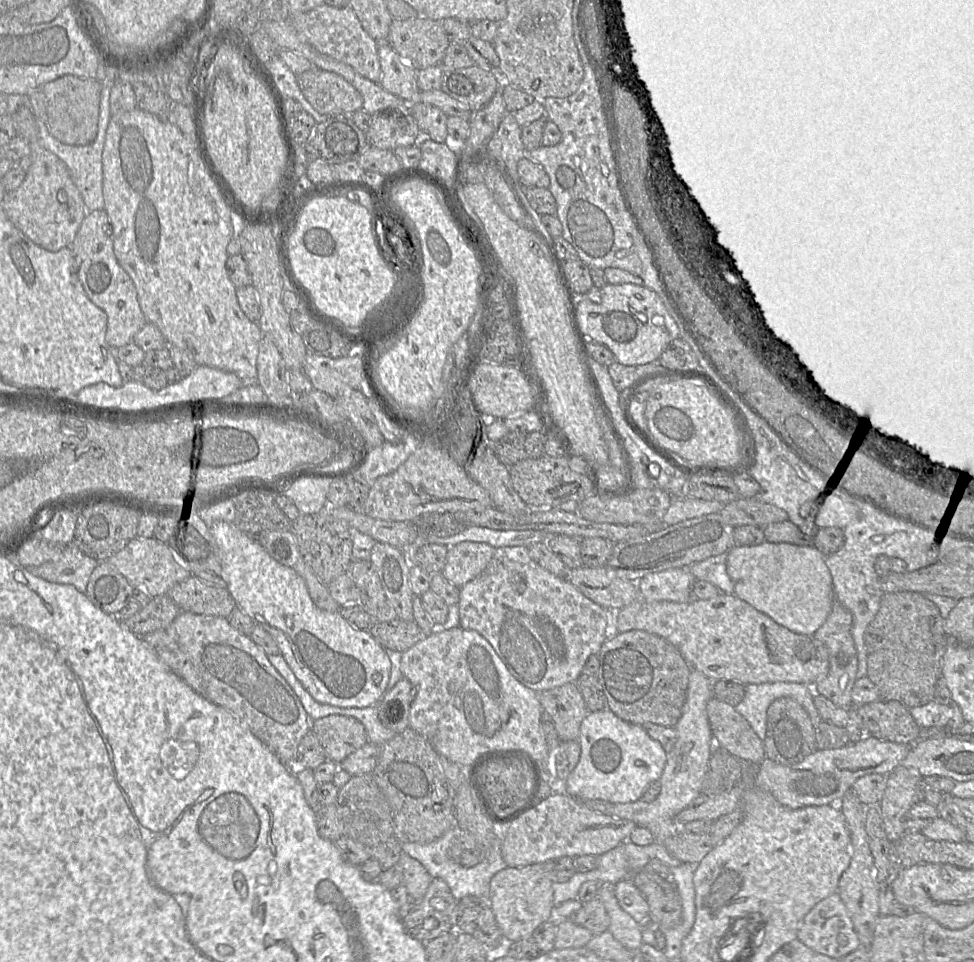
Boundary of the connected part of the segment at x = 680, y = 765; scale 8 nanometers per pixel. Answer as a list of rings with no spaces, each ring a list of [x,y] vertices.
[[[691,669],[682,715],[674,726],[677,740],[673,750],[666,754],[667,762],[659,779],[661,782],[659,796],[650,803],[642,800],[623,804],[610,803],[609,813],[606,814],[630,820],[637,826],[647,828],[652,833],[655,843],[663,844],[679,831],[677,815],[701,794],[709,759],[715,746],[706,711],[708,701],[714,697],[712,683],[701,672]]]

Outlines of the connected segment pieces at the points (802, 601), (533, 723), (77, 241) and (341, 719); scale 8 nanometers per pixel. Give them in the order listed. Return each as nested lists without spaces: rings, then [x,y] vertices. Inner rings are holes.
[[[764,541],[758,545],[736,546],[727,552],[726,570],[733,582],[736,597],[769,616],[777,624],[790,631],[813,636],[829,616],[835,600],[831,573],[825,563],[825,555],[814,546]]]
[[[460,626],[435,630],[402,653],[400,669],[413,686],[409,728],[424,737],[437,752],[466,768],[480,753],[488,750],[517,750],[528,756],[538,767],[542,783],[545,780],[559,785],[554,766],[541,728],[542,706],[539,694],[521,684],[507,669],[491,644],[477,631]]]
[[[105,210],[87,211],[70,248],[76,263],[76,273],[86,295],[107,315],[107,344],[116,348],[129,344],[147,320],[140,308],[131,277],[116,259],[112,228]]]
[[[330,715],[311,721],[311,731],[322,745],[327,761],[336,764],[368,743],[364,726],[350,716]]]

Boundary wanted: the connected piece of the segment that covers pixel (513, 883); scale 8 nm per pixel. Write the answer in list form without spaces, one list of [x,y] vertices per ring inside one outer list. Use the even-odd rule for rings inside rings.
[[[543,864],[506,867],[492,877],[489,891],[490,907],[507,942],[531,938],[539,925],[552,920],[552,884]]]

